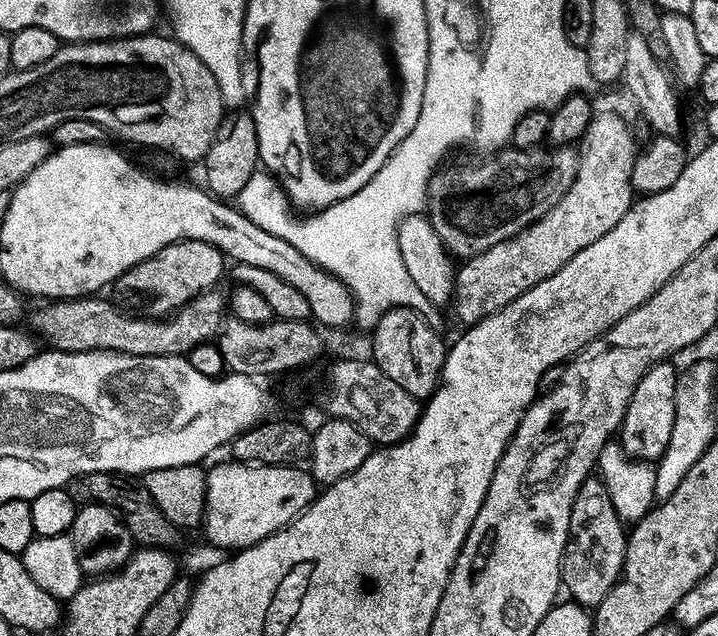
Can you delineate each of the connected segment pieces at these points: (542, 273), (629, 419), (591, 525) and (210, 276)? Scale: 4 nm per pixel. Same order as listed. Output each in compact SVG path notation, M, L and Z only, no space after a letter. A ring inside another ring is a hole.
M600 111L593 115L586 134L578 146L579 166L575 180L572 182L571 190L563 199L563 203L568 204L568 208L564 208L563 203L556 204L541 220L535 220L533 224L529 224L519 236L510 238L506 242L498 242L498 246L490 246L490 250L482 254L469 256L461 263L464 265L459 265L455 273L454 305L456 304L456 316L464 323L464 326L476 324L482 318L502 310L507 304L514 302L514 298L526 294L530 286L550 278L550 274L566 266L566 262L570 262L570 258L574 258L578 250L590 246L590 242L598 242L598 238L602 238L606 230L618 226L624 211L634 203L632 171L637 151L638 143L636 144L629 126L620 115Z
M657 362L648 368L639 380L627 406L623 422L618 430L618 440L623 450L634 460L656 462L661 458L670 442L674 426L674 394L678 370L670 362Z
M591 476L584 480L571 507L570 530L561 564L561 585L571 599L594 610L616 584L624 568L627 533L617 516L603 480Z
M179 240L121 274L114 285L115 299L121 309L133 316L146 316L150 320L171 317L196 296L215 289L216 283L226 276L224 264L226 257L219 248L205 241Z

